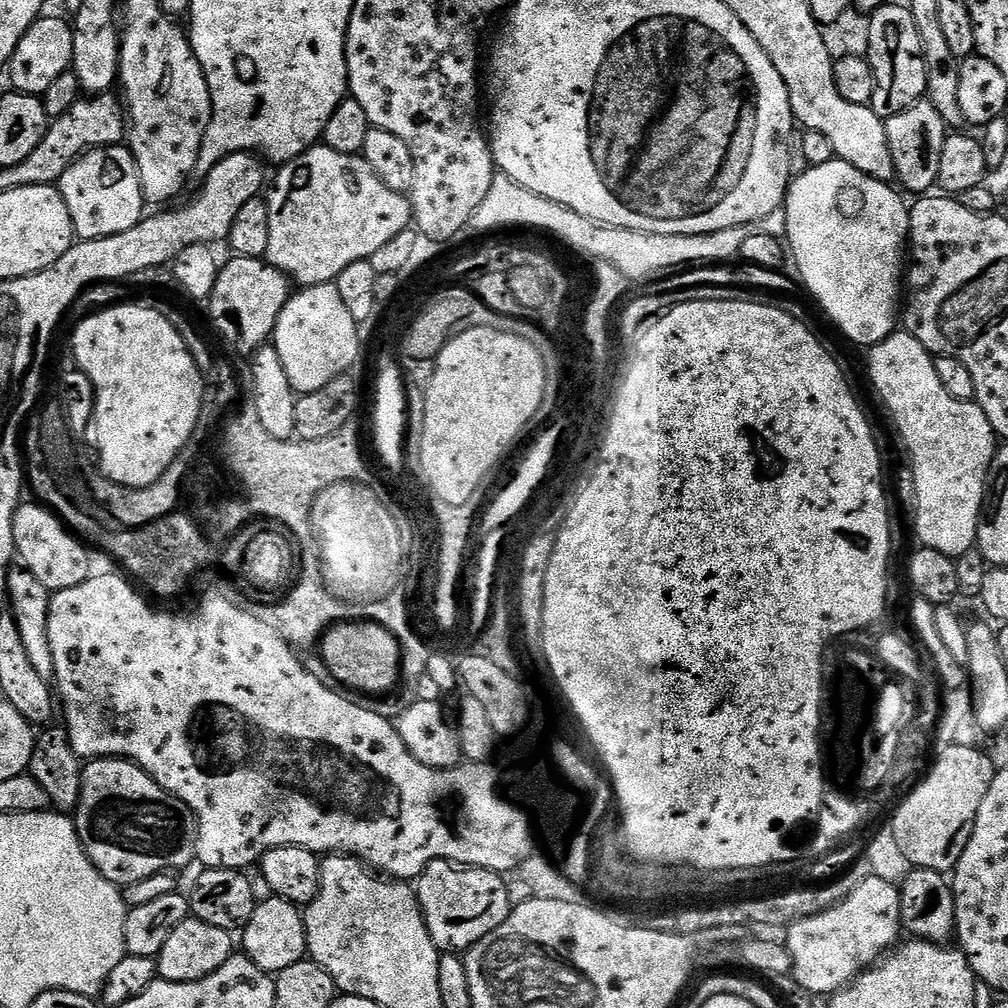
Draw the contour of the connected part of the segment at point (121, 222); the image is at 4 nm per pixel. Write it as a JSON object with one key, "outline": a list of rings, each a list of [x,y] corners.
{"outline":[[[124,146],[93,148],[85,152],[64,171],[58,187],[80,240],[122,234],[122,230],[130,230],[130,226],[137,224],[146,212],[136,159]]]}

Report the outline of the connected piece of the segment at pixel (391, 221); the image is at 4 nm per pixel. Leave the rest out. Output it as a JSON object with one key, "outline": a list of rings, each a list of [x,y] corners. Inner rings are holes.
{"outline":[[[317,146],[303,152],[298,158],[288,161],[277,172],[280,173],[277,174],[276,181],[273,184],[271,181],[266,192],[268,209],[270,210],[270,246],[266,246],[266,259],[277,270],[283,272],[293,285],[300,288],[313,288],[319,284],[333,283],[338,278],[338,274],[342,274],[342,270],[346,270],[346,266],[351,266],[354,262],[371,260],[376,251],[382,246],[386,246],[386,242],[390,242],[390,238],[395,238],[397,234],[409,231],[410,225],[413,223],[411,199],[403,192],[390,190],[390,186],[386,186],[386,182],[382,182],[382,178],[378,178],[378,174],[373,172],[372,167],[364,161],[363,155],[338,154],[338,150]]]}

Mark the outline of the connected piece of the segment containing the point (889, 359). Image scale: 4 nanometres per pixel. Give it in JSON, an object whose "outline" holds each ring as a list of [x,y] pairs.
{"outline":[[[897,330],[892,335],[887,336],[881,344],[871,345],[869,352],[872,352],[868,356],[868,372],[872,375],[872,384],[880,391],[881,398],[888,403],[888,408],[892,411],[893,418],[896,419],[896,428],[900,431],[900,436],[904,439],[905,446],[908,447],[908,456],[912,459],[912,484],[916,487],[916,536],[920,539],[919,543],[925,548],[938,550],[942,554],[953,558],[966,554],[966,550],[976,546],[976,531],[980,521],[980,512],[984,509],[984,498],[990,479],[992,455],[998,447],[996,432],[990,426],[986,414],[982,414],[982,410],[976,403],[971,400],[950,398],[946,386],[942,386],[941,380],[938,379],[938,370],[932,353],[927,352],[922,346],[922,342],[915,340],[906,330]]]}

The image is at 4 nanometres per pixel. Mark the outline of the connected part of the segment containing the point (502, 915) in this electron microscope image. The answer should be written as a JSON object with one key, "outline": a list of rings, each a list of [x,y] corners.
{"outline":[[[435,860],[424,867],[415,881],[416,897],[420,900],[420,909],[424,915],[426,926],[430,930],[430,938],[444,954],[464,954],[474,947],[486,934],[498,930],[508,920],[513,906],[507,894],[505,877],[488,868],[461,866],[451,860]]]}

